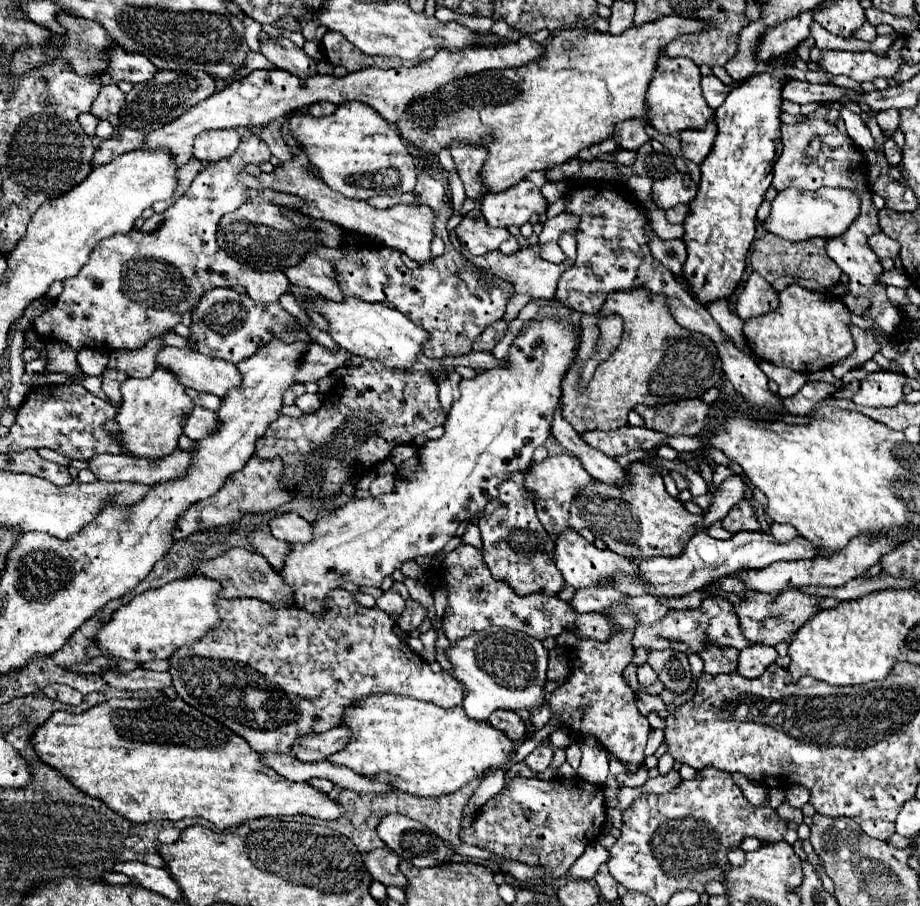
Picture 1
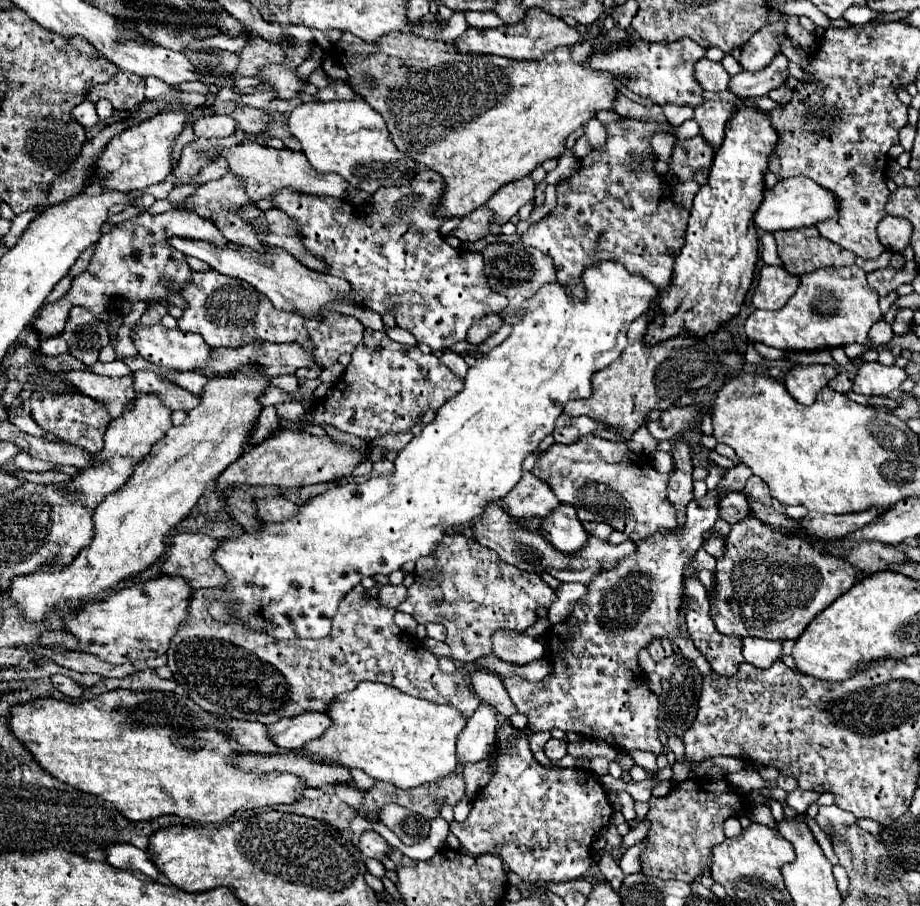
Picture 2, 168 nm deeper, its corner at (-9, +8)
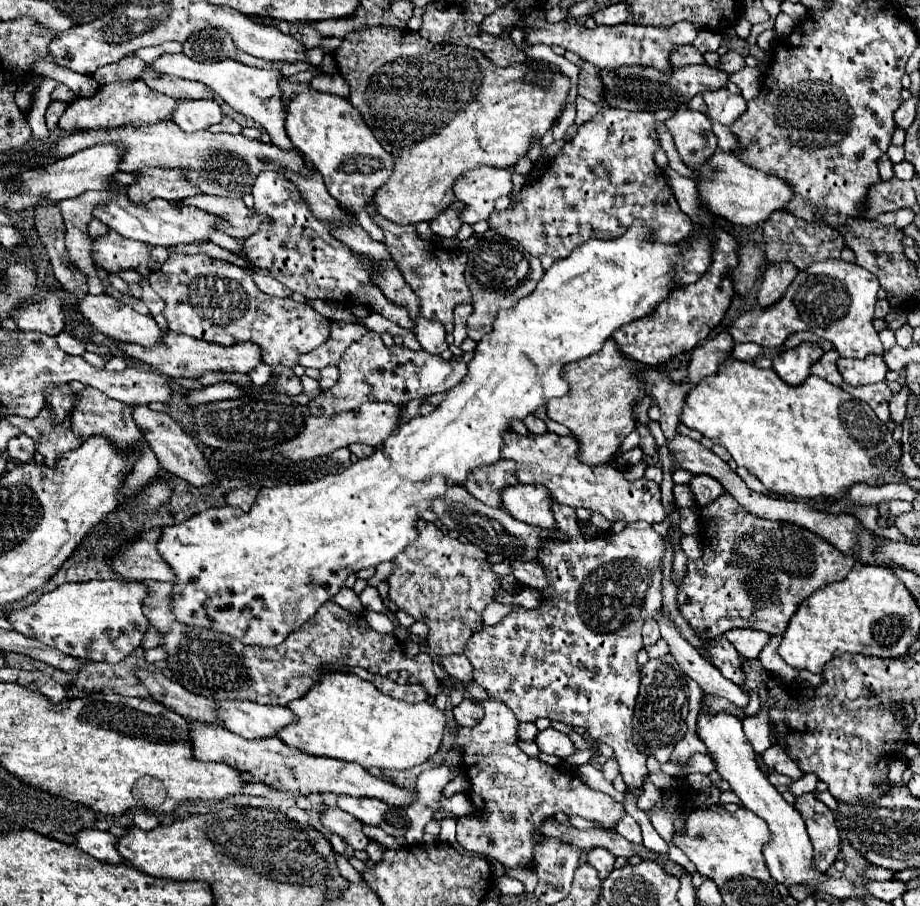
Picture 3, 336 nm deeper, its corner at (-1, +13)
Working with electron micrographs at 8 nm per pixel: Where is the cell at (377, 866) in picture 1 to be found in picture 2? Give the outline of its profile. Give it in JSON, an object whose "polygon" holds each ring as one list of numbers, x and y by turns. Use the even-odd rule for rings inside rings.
{"polygon":[[370,830,360,836,360,852,364,858,376,858,382,862,390,854,390,846,378,832]]}

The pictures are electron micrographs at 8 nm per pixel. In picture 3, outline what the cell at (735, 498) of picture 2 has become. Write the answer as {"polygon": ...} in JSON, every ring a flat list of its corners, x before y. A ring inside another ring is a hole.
{"polygon":[[692,475,688,485,698,505,706,505,710,499,716,499,718,493,724,491,724,487,714,477,708,477,708,475]]}

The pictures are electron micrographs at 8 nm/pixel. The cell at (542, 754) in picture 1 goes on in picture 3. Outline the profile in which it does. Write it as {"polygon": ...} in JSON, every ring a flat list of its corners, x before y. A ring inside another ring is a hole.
{"polygon":[[552,727,538,731,534,741,542,753,548,753,548,755,554,755,560,759,566,759,566,757,576,753,576,745,572,743,572,739,566,733,560,733]]}

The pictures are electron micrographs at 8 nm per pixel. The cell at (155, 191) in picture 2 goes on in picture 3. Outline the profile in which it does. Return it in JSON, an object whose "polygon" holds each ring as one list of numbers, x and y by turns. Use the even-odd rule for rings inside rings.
{"polygon":[[86,191,74,199,66,199,60,203,60,211,66,227,66,249,74,267,88,275,88,287,92,295,102,293,102,283,96,275,96,267,92,261,92,237,88,235,88,223,92,221,94,207,108,203,110,193,106,191]]}

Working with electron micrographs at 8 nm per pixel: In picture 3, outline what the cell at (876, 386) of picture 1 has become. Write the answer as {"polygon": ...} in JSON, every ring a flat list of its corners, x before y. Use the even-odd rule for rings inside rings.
{"polygon":[[868,355,864,359,838,359,838,371,852,387,878,383,886,379,886,363,880,355]]}

